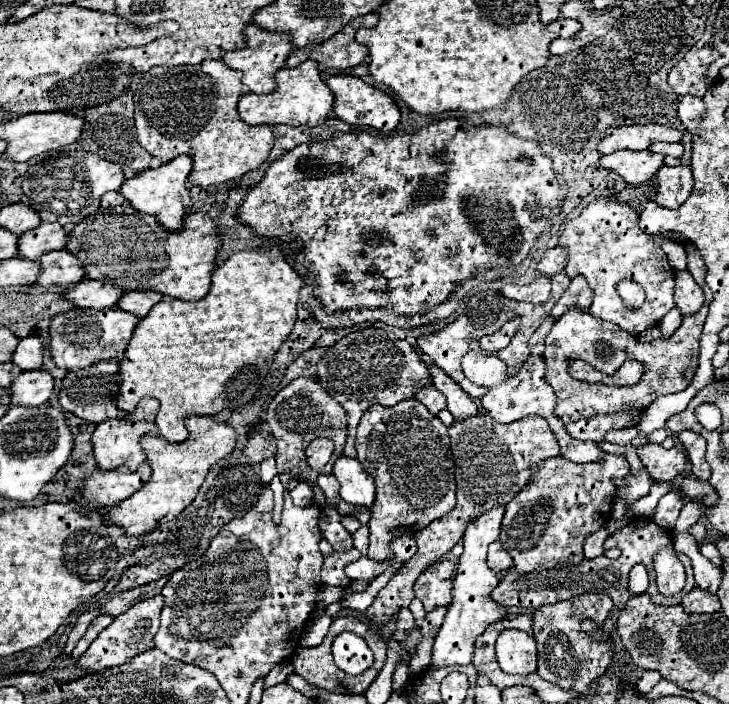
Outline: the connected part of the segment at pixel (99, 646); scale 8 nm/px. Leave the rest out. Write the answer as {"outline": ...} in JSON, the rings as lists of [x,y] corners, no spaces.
{"outline":[[[162,595],[150,597],[150,599],[142,599],[138,601],[134,607],[130,607],[126,613],[118,615],[88,647],[88,651],[78,659],[78,667],[86,669],[86,671],[102,671],[106,667],[114,667],[114,665],[122,665],[128,663],[134,655],[150,649],[152,637],[158,631],[160,625],[160,611],[162,611]]]}

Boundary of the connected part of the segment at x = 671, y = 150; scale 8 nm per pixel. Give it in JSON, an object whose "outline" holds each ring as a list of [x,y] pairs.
{"outline":[[[654,143],[650,147],[654,153],[662,153],[662,155],[672,155],[672,157],[680,157],[684,153],[680,143]]]}

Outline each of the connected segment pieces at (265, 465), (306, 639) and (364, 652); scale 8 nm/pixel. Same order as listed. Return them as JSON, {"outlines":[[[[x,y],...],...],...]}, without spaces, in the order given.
{"outlines":[[[[268,457],[266,461],[262,461],[262,469],[260,469],[260,475],[262,475],[262,481],[264,483],[270,483],[272,477],[276,475],[276,463],[274,463],[274,457]]],[[[322,615],[320,619],[312,621],[312,623],[306,627],[306,631],[302,633],[300,645],[302,645],[302,647],[310,647],[310,645],[314,647],[314,645],[320,645],[322,639],[326,637],[326,633],[328,633],[330,623],[332,623],[332,617],[330,617],[330,615]]],[[[340,633],[334,639],[334,661],[338,667],[350,675],[360,675],[374,663],[372,651],[366,641],[354,633]]]]}

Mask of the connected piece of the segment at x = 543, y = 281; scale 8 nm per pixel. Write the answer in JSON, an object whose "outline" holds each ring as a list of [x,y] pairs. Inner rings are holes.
{"outline":[[[536,275],[536,279],[528,285],[504,285],[502,295],[506,295],[508,299],[516,299],[516,301],[530,301],[530,303],[544,303],[550,295],[550,283],[552,279],[546,275]]]}

